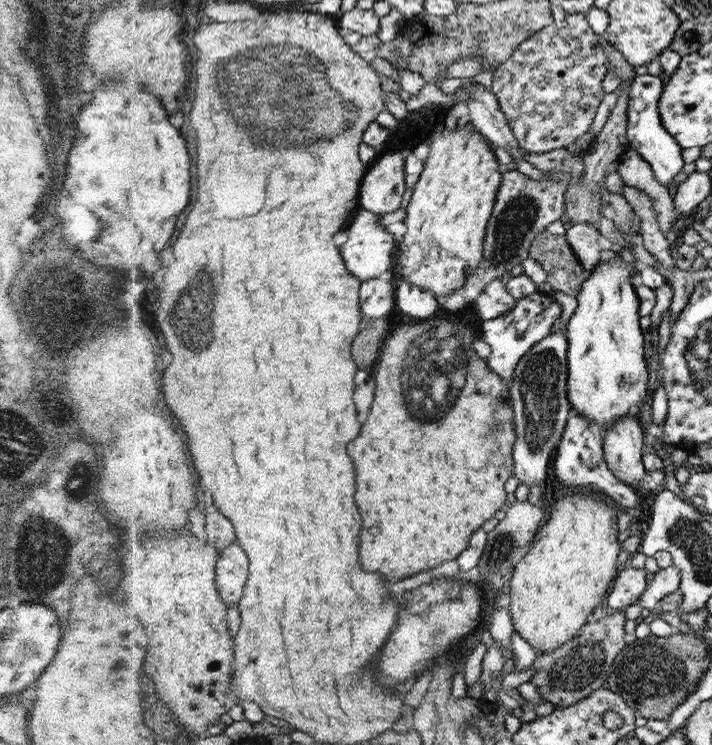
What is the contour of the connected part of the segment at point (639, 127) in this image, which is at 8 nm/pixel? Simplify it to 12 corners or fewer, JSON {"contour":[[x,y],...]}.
{"contour":[[638,75],[627,139],[672,196],[683,148],[659,114],[662,79]]}

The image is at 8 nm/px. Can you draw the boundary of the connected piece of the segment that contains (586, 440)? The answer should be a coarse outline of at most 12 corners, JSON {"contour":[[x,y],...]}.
{"contour":[[572,412],[554,473],[565,488],[598,491],[648,514],[649,500],[612,473],[604,430]]}

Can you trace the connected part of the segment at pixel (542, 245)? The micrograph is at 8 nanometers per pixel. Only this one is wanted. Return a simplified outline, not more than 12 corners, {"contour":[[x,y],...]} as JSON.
{"contour":[[546,230],[528,258],[544,267],[552,290],[578,294],[590,272],[565,235]]}

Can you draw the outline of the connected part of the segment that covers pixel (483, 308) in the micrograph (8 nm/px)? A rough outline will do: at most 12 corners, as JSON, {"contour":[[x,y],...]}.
{"contour":[[503,278],[491,280],[472,302],[484,320],[512,311],[517,299]]}

